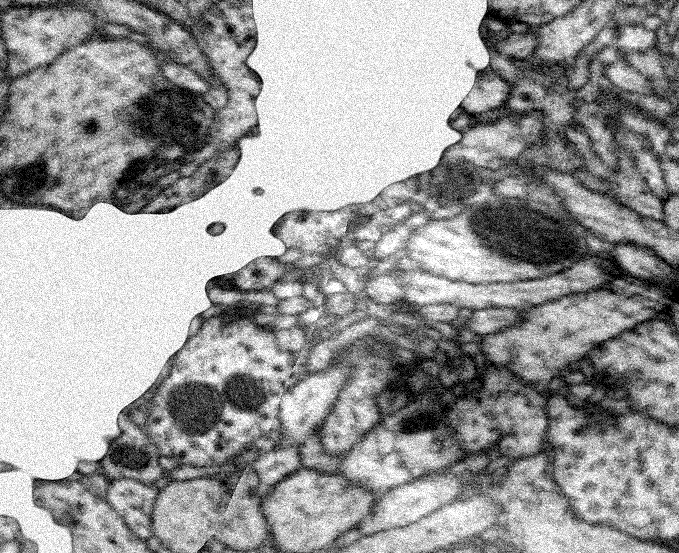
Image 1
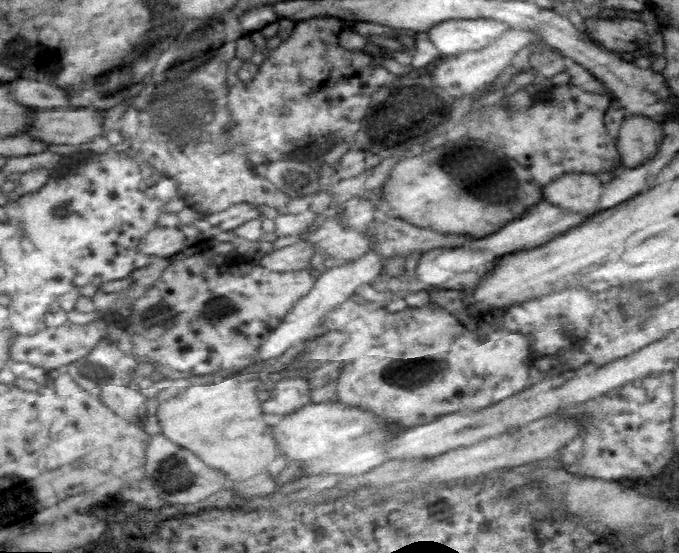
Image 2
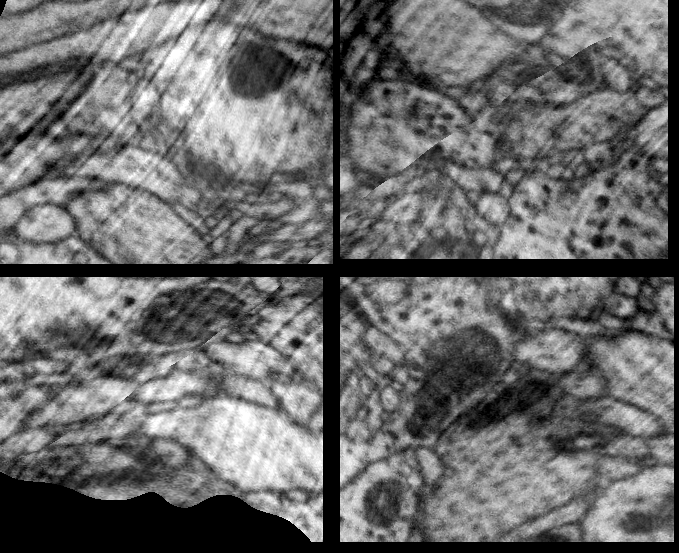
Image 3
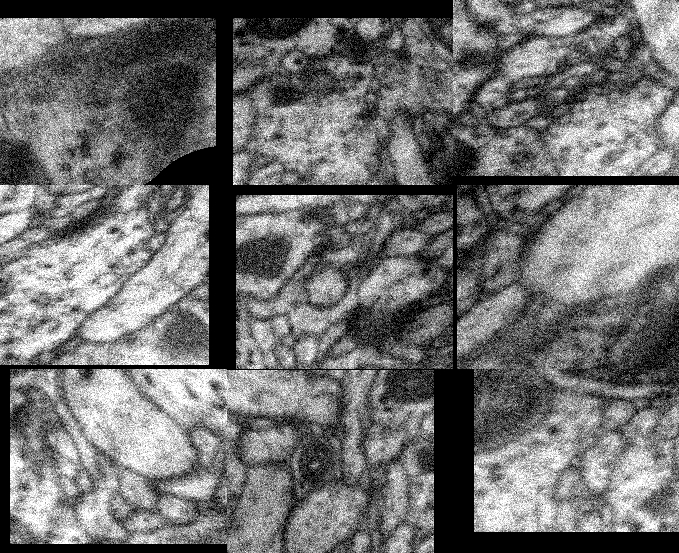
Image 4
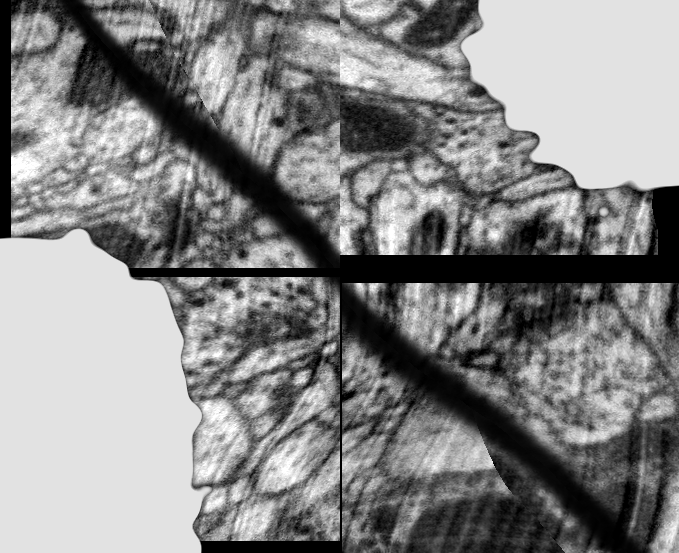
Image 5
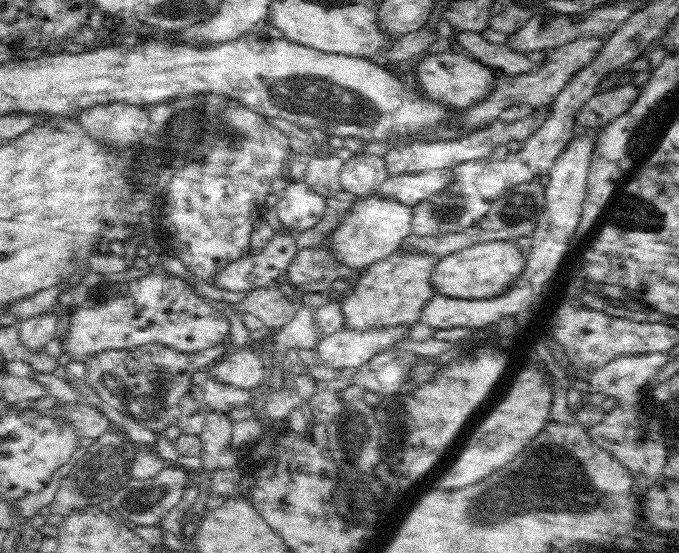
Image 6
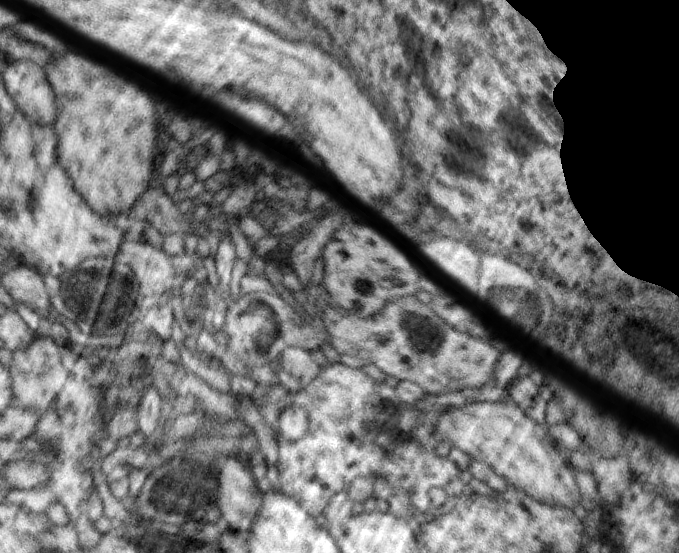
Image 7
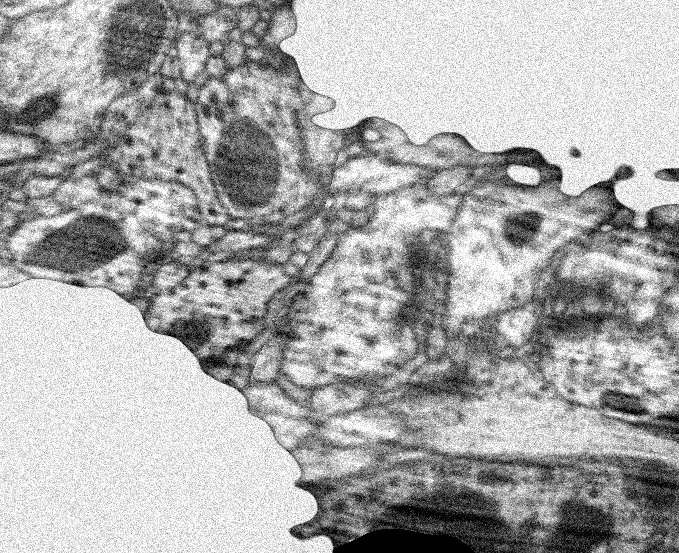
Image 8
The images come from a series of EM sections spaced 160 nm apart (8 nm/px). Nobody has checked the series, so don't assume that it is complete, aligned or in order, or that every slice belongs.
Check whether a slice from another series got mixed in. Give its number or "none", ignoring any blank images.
none

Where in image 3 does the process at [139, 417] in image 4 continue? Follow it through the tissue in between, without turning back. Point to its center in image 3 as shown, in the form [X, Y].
[446, 42]

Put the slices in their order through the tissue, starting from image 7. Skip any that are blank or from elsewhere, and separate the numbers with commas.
7, 3, 2, 1, 8, 5, 4, 6

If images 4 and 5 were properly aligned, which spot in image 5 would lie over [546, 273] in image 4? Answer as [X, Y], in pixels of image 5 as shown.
[351, 467]

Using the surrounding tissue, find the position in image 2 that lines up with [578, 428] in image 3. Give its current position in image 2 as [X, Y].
[58, 48]

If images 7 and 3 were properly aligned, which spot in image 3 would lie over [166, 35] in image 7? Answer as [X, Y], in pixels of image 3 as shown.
[83, 71]

